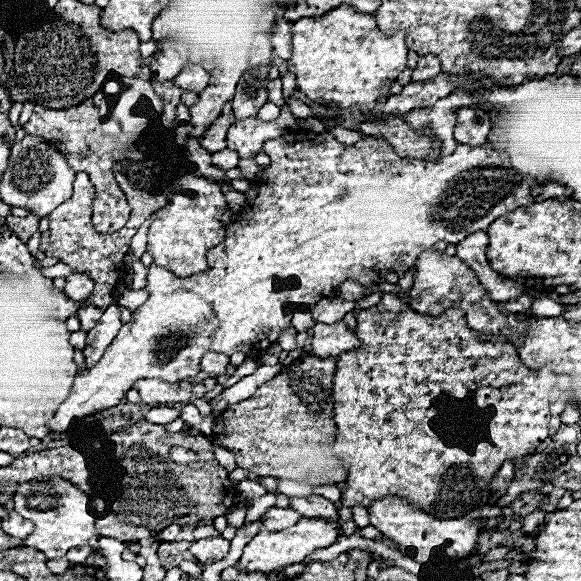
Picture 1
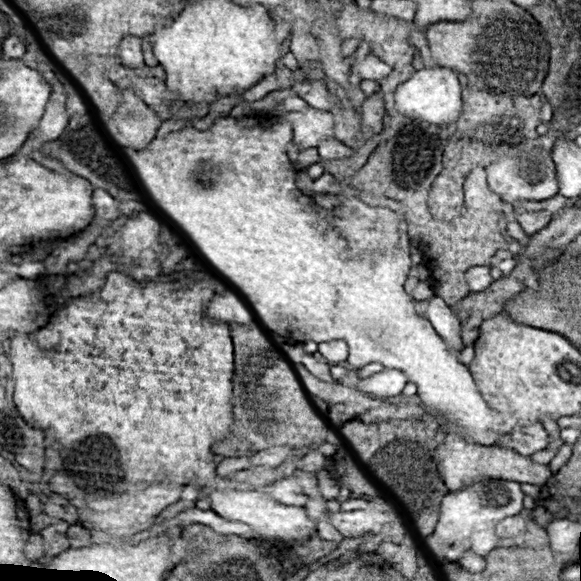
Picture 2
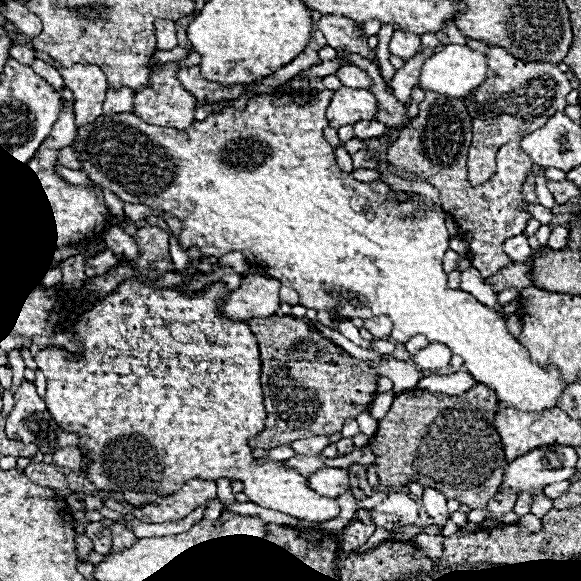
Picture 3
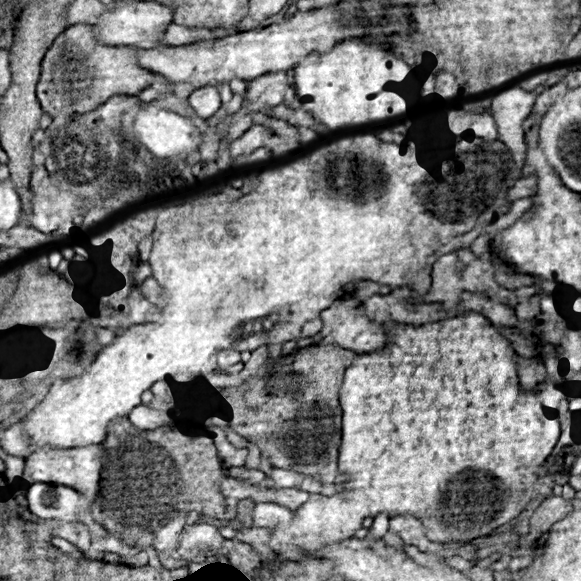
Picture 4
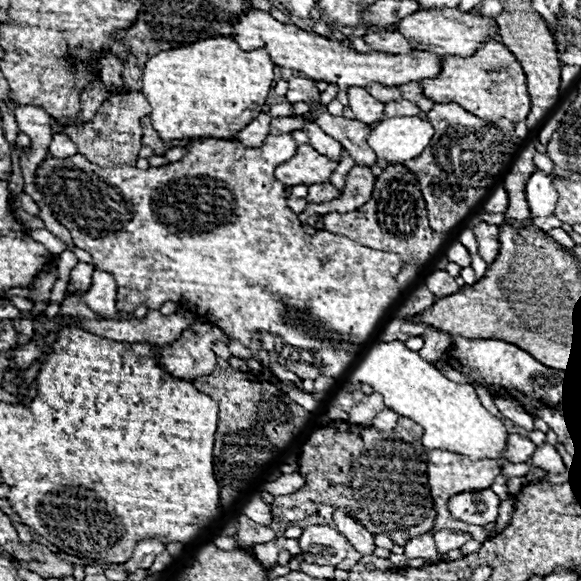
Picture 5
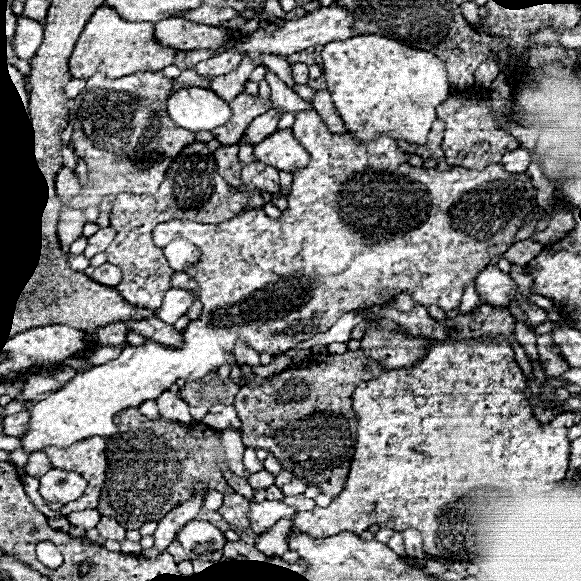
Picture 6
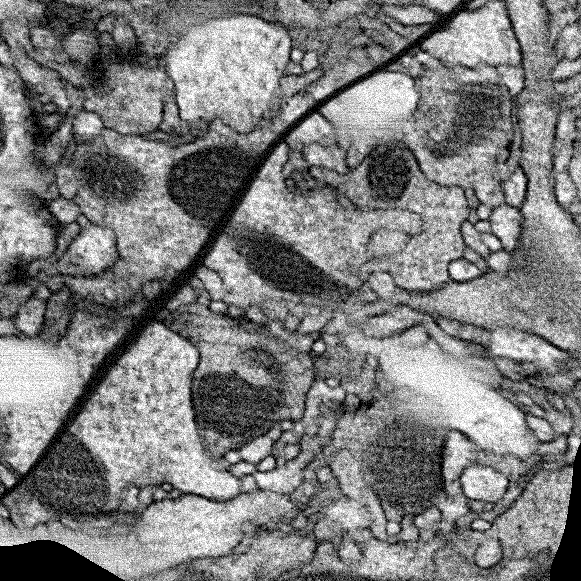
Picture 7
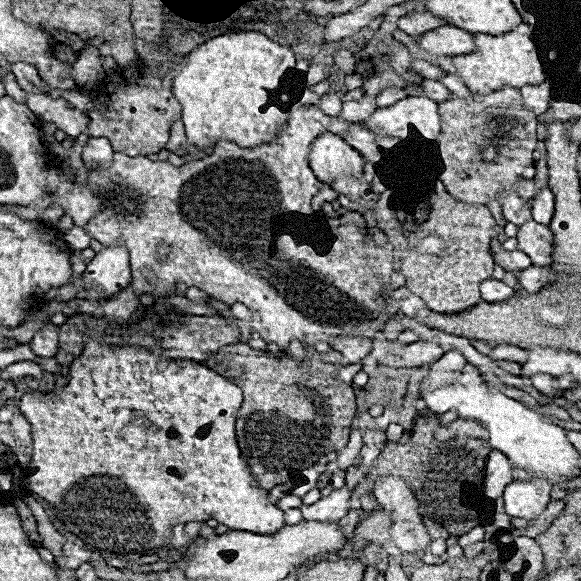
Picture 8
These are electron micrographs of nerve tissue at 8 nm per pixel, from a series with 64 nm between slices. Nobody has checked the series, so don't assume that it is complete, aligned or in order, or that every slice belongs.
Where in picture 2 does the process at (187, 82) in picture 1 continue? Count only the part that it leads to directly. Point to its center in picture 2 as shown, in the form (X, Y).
(372, 69)

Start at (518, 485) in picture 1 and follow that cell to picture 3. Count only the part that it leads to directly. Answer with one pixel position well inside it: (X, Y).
(29, 421)

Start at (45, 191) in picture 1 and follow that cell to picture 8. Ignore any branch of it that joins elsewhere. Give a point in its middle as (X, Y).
(544, 209)

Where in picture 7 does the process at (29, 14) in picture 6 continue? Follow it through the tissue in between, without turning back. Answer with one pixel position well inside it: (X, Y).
(555, 3)

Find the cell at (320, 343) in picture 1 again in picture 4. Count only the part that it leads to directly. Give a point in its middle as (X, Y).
(349, 328)

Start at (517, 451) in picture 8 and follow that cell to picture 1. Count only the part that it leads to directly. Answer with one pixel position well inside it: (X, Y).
(327, 212)

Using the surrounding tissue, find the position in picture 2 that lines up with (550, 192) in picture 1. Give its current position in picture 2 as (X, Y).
(27, 152)

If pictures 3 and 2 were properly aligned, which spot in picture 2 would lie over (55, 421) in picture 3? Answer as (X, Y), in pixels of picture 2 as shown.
(22, 420)

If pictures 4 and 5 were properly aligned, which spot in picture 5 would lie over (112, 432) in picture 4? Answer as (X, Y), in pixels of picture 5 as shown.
(413, 437)

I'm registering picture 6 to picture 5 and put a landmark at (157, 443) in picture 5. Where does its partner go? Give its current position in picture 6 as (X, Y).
(409, 434)

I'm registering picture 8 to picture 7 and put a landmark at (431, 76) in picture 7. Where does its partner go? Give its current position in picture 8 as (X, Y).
(455, 99)

